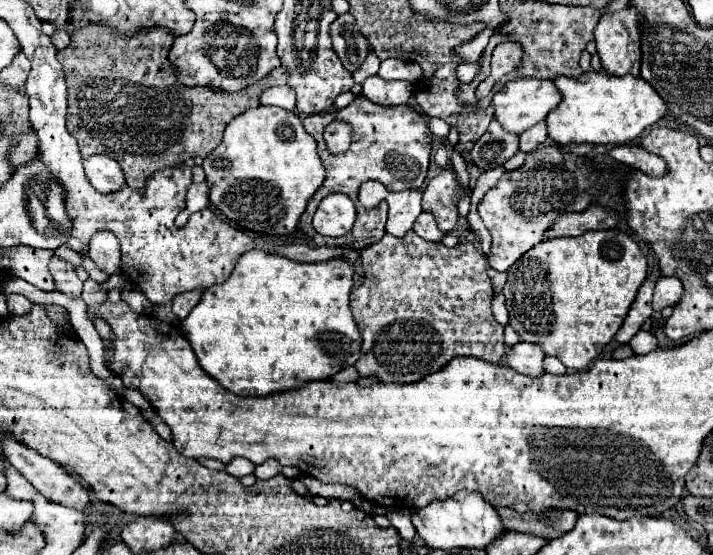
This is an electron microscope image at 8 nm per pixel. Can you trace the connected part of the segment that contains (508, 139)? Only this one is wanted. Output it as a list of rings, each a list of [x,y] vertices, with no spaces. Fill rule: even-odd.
[[[493,119],[483,137],[473,145],[471,157],[481,171],[489,171],[511,159],[519,149],[517,145],[519,145],[519,135],[507,133],[499,125],[499,121]]]

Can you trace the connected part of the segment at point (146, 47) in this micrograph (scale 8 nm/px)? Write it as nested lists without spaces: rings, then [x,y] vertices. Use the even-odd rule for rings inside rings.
[[[83,25],[71,33],[71,45],[57,53],[59,63],[65,71],[65,81],[69,87],[69,109],[67,109],[67,131],[77,139],[81,157],[91,157],[95,153],[103,153],[115,157],[115,161],[123,167],[127,185],[131,189],[143,189],[147,177],[157,173],[159,169],[175,167],[191,157],[207,157],[223,137],[223,131],[231,119],[241,115],[245,109],[259,105],[259,95],[273,87],[285,85],[287,73],[283,67],[273,69],[259,83],[237,91],[223,93],[211,87],[185,87],[177,79],[175,67],[167,61],[169,45],[173,37],[167,29],[149,29],[135,37],[117,37],[113,31],[103,25]]]

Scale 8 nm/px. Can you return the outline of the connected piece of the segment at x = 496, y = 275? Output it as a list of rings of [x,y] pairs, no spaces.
[[[487,267],[487,274],[489,275],[495,293],[500,293],[506,283],[507,273],[506,272],[498,272],[491,267]]]

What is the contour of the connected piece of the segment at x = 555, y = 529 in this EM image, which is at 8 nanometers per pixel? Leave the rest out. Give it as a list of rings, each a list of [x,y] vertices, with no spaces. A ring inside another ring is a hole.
[[[499,509],[497,513],[507,529],[539,535],[545,539],[557,539],[565,535],[575,527],[575,521],[579,517],[579,513],[575,511],[555,511],[555,509],[547,509],[543,513],[533,511],[517,513],[513,509]]]

